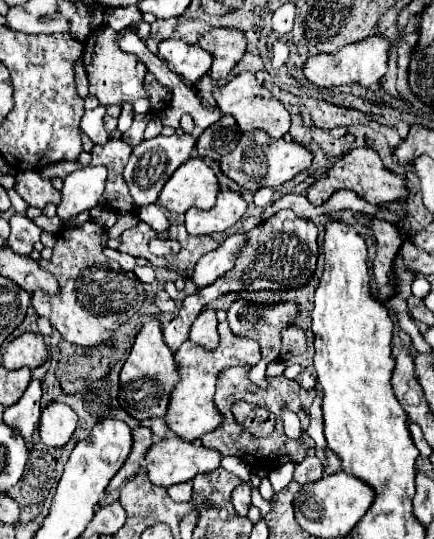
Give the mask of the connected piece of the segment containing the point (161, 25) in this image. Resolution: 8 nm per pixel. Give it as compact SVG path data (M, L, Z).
M170 18L170 20L156 20L150 24L150 38L148 38L148 48L150 52L156 52L156 44L170 38L172 32L174 32L174 26L176 26L176 18Z

